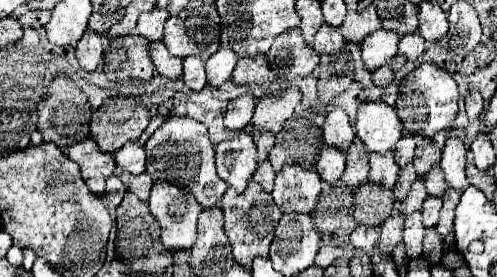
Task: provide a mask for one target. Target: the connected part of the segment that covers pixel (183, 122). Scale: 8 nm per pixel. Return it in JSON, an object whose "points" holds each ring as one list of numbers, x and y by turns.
{"points":[[170,117,160,129,146,141,146,171,154,181,168,181,196,197,196,201,208,209,216,207,226,193,228,183,216,175,214,145,208,139,208,131,202,123,188,117]]}

